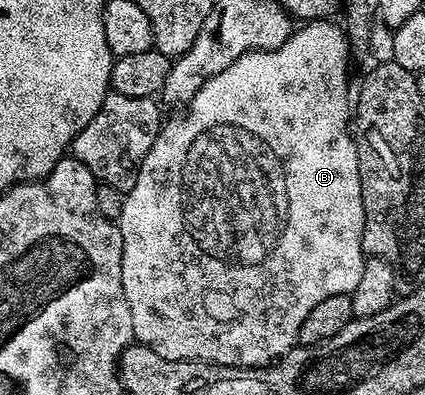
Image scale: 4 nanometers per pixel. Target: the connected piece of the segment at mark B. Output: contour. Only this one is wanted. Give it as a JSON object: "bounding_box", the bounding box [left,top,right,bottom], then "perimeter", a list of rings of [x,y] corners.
{"bounding_box":[119,19,367,369],"perimeter":[[[318,19],[318,20],[316,20],[316,21],[310,21],[310,22],[308,22],[308,23],[305,23],[305,24],[302,24],[302,25],[301,25],[301,26],[300,26],[300,27],[297,27],[297,28],[294,28],[294,30],[293,30],[293,32],[292,32],[292,33],[290,33],[290,34],[289,34],[289,37],[288,37],[288,39],[286,39],[286,40],[285,40],[285,41],[284,41],[284,42],[283,42],[283,44],[282,44],[282,45],[281,45],[281,46],[279,46],[279,47],[278,47],[278,49],[254,49],[254,50],[253,50],[253,52],[252,52],[252,53],[244,53],[244,54],[242,54],[242,56],[241,56],[241,57],[239,57],[239,58],[237,58],[237,59],[235,59],[235,61],[234,61],[234,62],[233,62],[233,63],[231,63],[231,65],[230,65],[230,66],[229,66],[229,67],[223,67],[223,69],[222,69],[222,70],[221,70],[221,71],[219,71],[219,72],[218,72],[218,73],[217,73],[217,74],[215,74],[215,75],[214,75],[214,76],[213,76],[213,77],[208,77],[208,79],[207,79],[207,80],[206,80],[206,81],[205,81],[205,82],[204,82],[204,83],[203,83],[203,84],[201,84],[201,86],[200,86],[200,87],[199,87],[199,89],[198,89],[198,90],[197,90],[197,91],[195,91],[195,93],[194,93],[194,95],[193,95],[193,97],[192,97],[192,98],[191,98],[191,99],[190,99],[190,101],[188,101],[188,103],[187,103],[187,108],[186,108],[186,109],[185,109],[185,110],[184,110],[184,112],[185,112],[185,111],[186,111],[186,113],[185,113],[185,114],[183,114],[183,115],[182,115],[182,117],[177,117],[177,118],[175,118],[175,119],[174,119],[174,121],[169,121],[169,120],[166,120],[166,121],[165,121],[165,122],[164,122],[164,124],[162,124],[162,127],[161,127],[161,129],[160,129],[160,130],[159,130],[159,131],[158,131],[158,132],[157,132],[157,138],[156,138],[156,139],[155,139],[155,143],[151,143],[151,151],[147,151],[147,155],[146,155],[146,156],[145,156],[145,158],[143,158],[143,159],[142,159],[142,161],[141,161],[141,166],[139,166],[139,167],[138,167],[138,168],[137,168],[137,171],[136,171],[136,174],[135,174],[135,176],[134,176],[134,177],[133,177],[133,178],[132,178],[132,181],[131,181],[131,184],[130,184],[130,185],[129,185],[129,186],[128,186],[128,189],[129,189],[129,188],[130,188],[130,189],[129,189],[129,191],[128,191],[128,189],[127,189],[127,192],[126,192],[126,193],[125,193],[125,194],[124,194],[124,201],[123,201],[123,203],[122,203],[122,213],[121,213],[121,216],[120,216],[120,218],[119,218],[119,224],[120,224],[120,227],[121,227],[121,234],[122,234],[122,235],[123,235],[123,255],[122,255],[122,256],[121,256],[121,270],[122,270],[122,271],[123,271],[123,295],[127,295],[127,307],[131,307],[131,323],[132,323],[132,324],[133,324],[133,336],[134,336],[134,338],[136,338],[136,340],[137,340],[137,341],[138,341],[138,342],[140,342],[140,344],[142,344],[142,345],[146,345],[146,346],[147,346],[147,347],[151,347],[151,351],[155,351],[155,355],[159,355],[159,356],[160,356],[160,357],[162,357],[162,358],[163,358],[163,359],[175,359],[175,360],[176,360],[176,361],[210,361],[210,363],[212,363],[212,364],[213,364],[213,365],[230,365],[230,366],[231,366],[231,367],[235,367],[235,368],[236,368],[236,369],[260,369],[260,368],[262,368],[262,367],[264,367],[264,366],[266,366],[266,365],[268,365],[268,364],[270,364],[270,363],[272,363],[272,362],[274,362],[274,361],[276,361],[276,360],[278,360],[278,359],[280,359],[280,358],[282,358],[282,357],[284,357],[284,356],[285,356],[285,354],[286,354],[286,353],[288,353],[288,352],[289,352],[289,350],[290,350],[290,349],[292,349],[292,348],[294,348],[294,346],[296,346],[296,345],[297,345],[297,344],[298,344],[298,339],[297,339],[297,336],[298,336],[298,335],[299,335],[299,331],[300,331],[300,330],[301,330],[301,328],[302,328],[302,327],[303,327],[303,319],[307,319],[307,315],[308,315],[308,314],[309,314],[309,312],[310,312],[310,311],[311,311],[311,307],[315,307],[315,303],[323,303],[323,299],[331,299],[331,295],[339,295],[339,294],[340,294],[340,293],[347,293],[347,294],[350,294],[350,295],[352,295],[352,293],[353,293],[353,292],[354,292],[354,291],[355,291],[355,287],[359,287],[359,275],[363,275],[363,267],[364,267],[364,266],[365,266],[365,258],[366,258],[366,256],[367,256],[367,254],[366,254],[366,252],[365,252],[365,250],[364,250],[364,249],[362,249],[362,248],[361,248],[361,236],[362,236],[362,235],[363,235],[363,219],[364,219],[364,218],[365,218],[365,216],[364,216],[364,215],[363,215],[363,195],[362,195],[362,194],[361,194],[361,180],[360,180],[360,179],[359,179],[359,155],[358,155],[358,154],[357,154],[357,143],[356,143],[356,141],[354,141],[354,139],[353,139],[353,135],[352,135],[352,132],[351,132],[351,89],[350,89],[350,93],[349,93],[349,53],[350,53],[350,54],[351,54],[351,46],[350,46],[350,44],[349,44],[349,39],[348,39],[348,37],[346,37],[346,36],[345,36],[345,30],[344,30],[344,28],[342,28],[342,26],[341,26],[341,25],[340,25],[340,24],[337,24],[337,25],[332,25],[332,24],[333,24],[333,23],[334,23],[334,22],[333,22],[333,21],[332,21],[332,20],[329,20],[329,19]]]}

